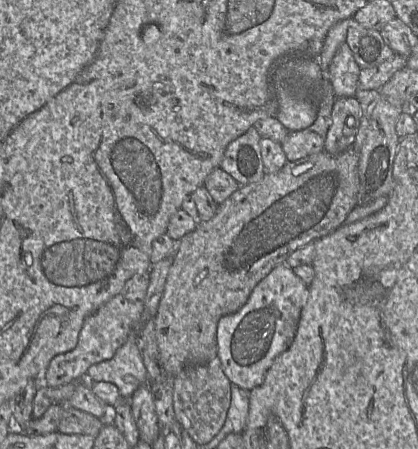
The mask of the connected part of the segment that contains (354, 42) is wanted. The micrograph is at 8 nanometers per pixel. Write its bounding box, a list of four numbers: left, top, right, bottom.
[346,18,395,69]

